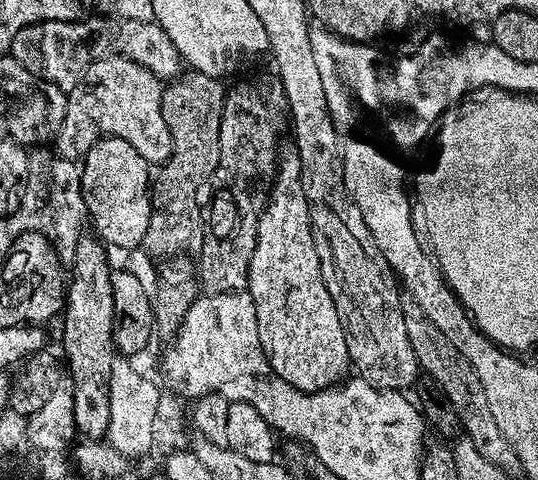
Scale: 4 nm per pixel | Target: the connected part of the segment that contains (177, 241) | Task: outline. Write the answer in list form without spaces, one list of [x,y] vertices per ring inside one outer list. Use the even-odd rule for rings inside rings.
[[[191,69],[180,72],[164,88],[161,95],[161,115],[165,115],[165,123],[171,132],[171,154],[169,159],[158,166],[149,190],[151,194],[151,218],[149,231],[145,231],[142,248],[147,249],[151,257],[179,257],[182,253],[198,254],[203,242],[205,210],[210,206],[213,196],[211,176],[219,169],[221,158],[221,111],[225,103],[227,89],[220,78],[205,75],[201,71]]]

